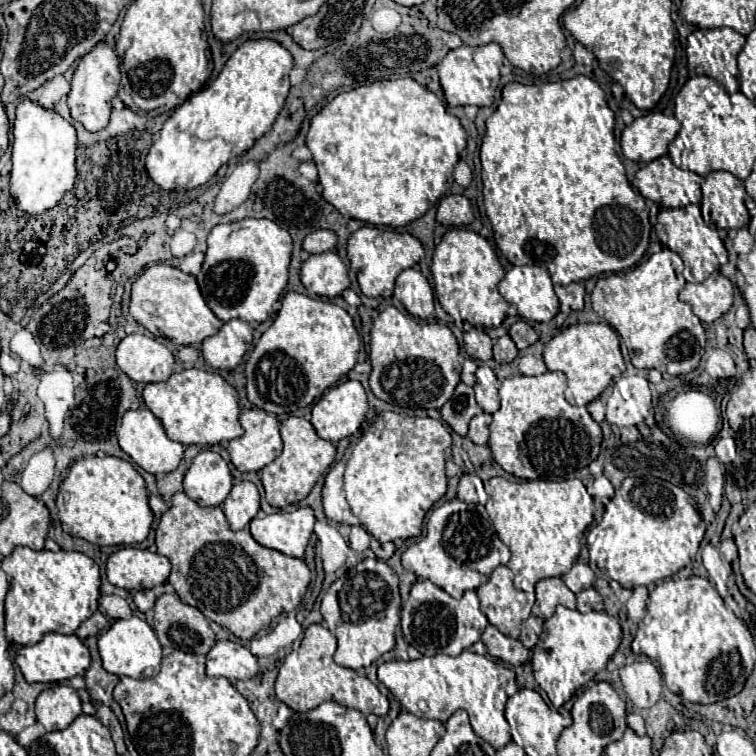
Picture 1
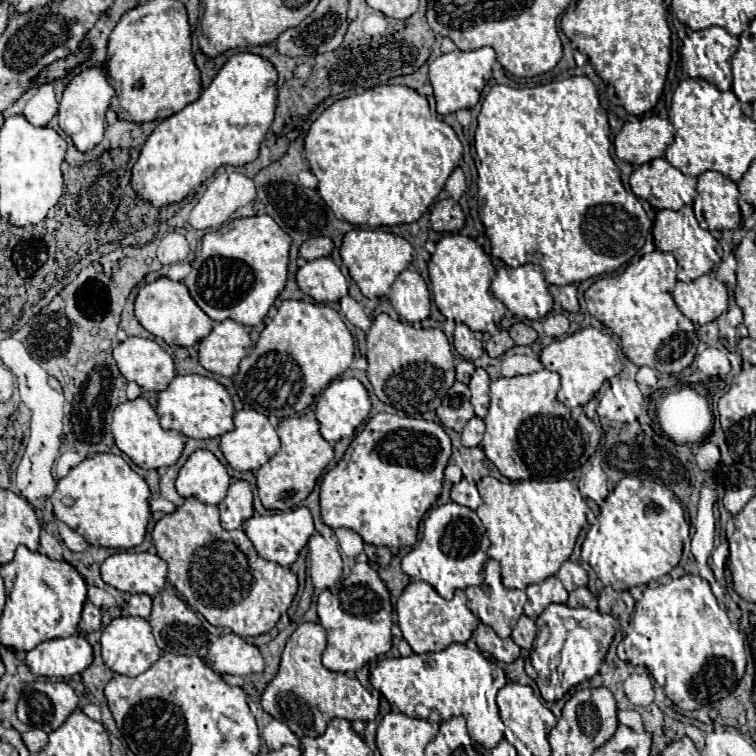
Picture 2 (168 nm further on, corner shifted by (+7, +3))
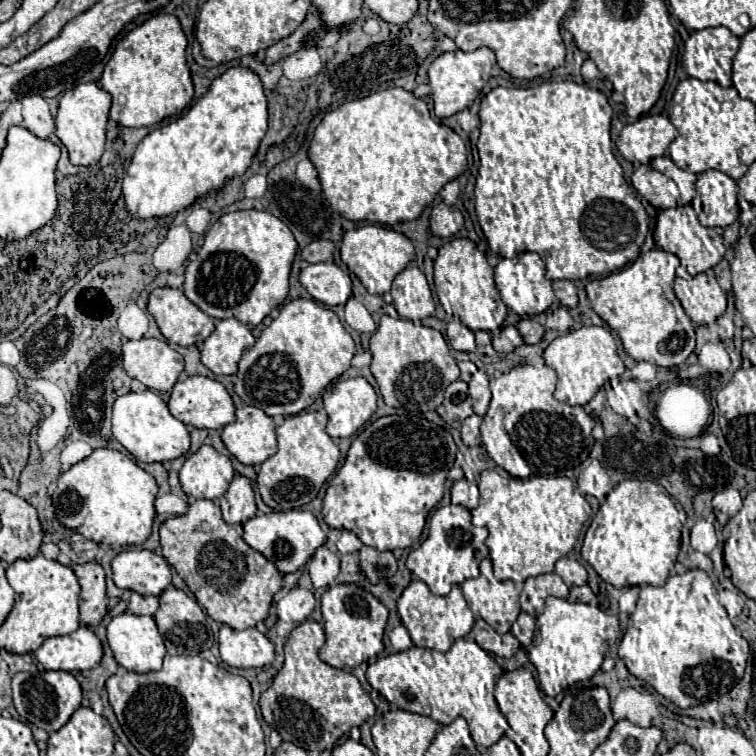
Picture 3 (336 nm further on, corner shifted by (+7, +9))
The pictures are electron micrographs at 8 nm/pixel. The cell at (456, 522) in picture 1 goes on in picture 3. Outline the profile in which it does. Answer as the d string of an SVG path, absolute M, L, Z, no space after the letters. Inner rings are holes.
M454 504L440 506L430 518L430 532L426 542L422 542L408 554L406 568L422 582L426 582L434 594L446 596L454 584L462 584L468 578L480 576L480 560L488 556L488 548L484 544L486 536L486 528L476 528L472 524L468 508Z

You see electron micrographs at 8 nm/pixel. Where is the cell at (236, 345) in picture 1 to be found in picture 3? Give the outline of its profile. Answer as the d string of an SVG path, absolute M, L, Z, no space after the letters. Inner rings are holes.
M236 318L216 322L216 330L204 340L202 364L214 374L234 374L244 350L254 346L254 336L246 324Z

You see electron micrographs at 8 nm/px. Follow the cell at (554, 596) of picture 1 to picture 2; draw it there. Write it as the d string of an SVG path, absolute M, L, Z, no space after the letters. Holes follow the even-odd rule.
M556 576L546 578L542 584L530 584L526 588L528 600L523 608L523 613L531 618L538 618L542 614L542 610L552 604L566 604L568 600L568 592L562 586L562 582Z

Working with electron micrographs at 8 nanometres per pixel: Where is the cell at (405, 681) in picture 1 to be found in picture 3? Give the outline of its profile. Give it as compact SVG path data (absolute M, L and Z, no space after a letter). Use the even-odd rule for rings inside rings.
M460 638L446 652L412 646L410 650L378 658L368 666L366 680L390 704L430 716L438 724L450 724L458 716L466 718L474 742L488 748L508 730L508 722L494 698L494 686L502 674L504 670L488 652L474 640Z

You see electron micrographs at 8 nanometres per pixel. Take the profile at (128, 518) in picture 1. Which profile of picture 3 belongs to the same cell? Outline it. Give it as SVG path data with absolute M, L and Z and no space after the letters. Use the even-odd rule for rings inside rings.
M98 448L88 458L62 472L52 492L56 518L62 526L84 534L96 544L144 544L154 522L156 480L122 452Z

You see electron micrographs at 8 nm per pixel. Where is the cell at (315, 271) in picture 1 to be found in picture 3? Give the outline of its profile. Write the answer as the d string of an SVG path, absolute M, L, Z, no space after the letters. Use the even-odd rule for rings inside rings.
M334 262L308 264L300 272L300 284L316 302L326 306L344 304L352 296L350 276Z

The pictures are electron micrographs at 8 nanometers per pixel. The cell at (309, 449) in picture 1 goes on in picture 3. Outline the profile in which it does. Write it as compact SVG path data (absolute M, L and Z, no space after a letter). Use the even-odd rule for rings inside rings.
M300 412L288 416L282 426L278 426L278 452L262 462L258 472L258 490L266 506L274 510L292 510L308 504L316 498L322 484L336 470L340 460L340 450L336 442L326 434L326 412Z

